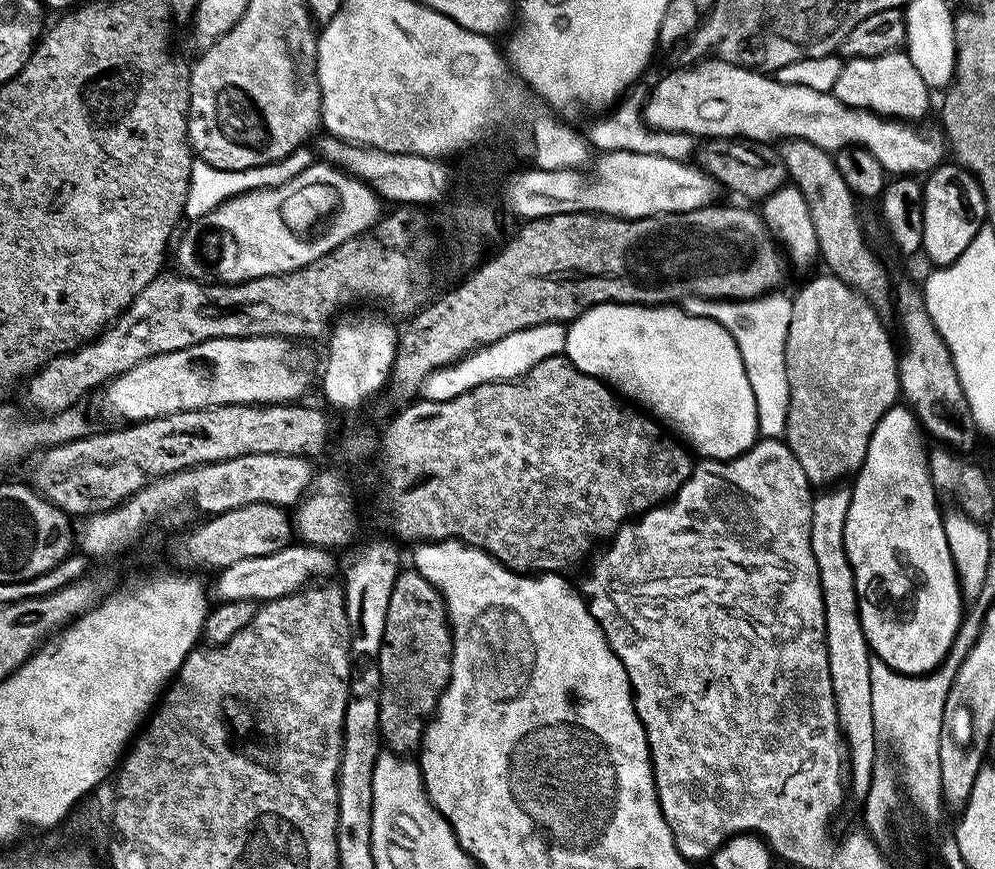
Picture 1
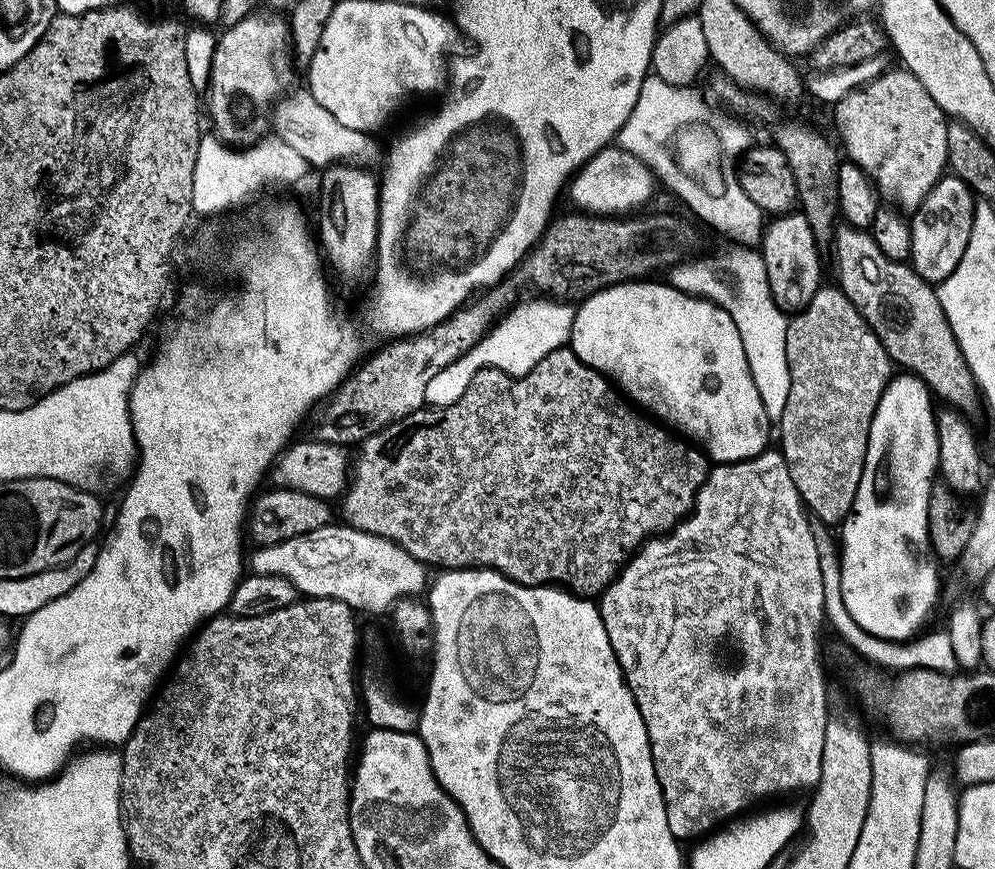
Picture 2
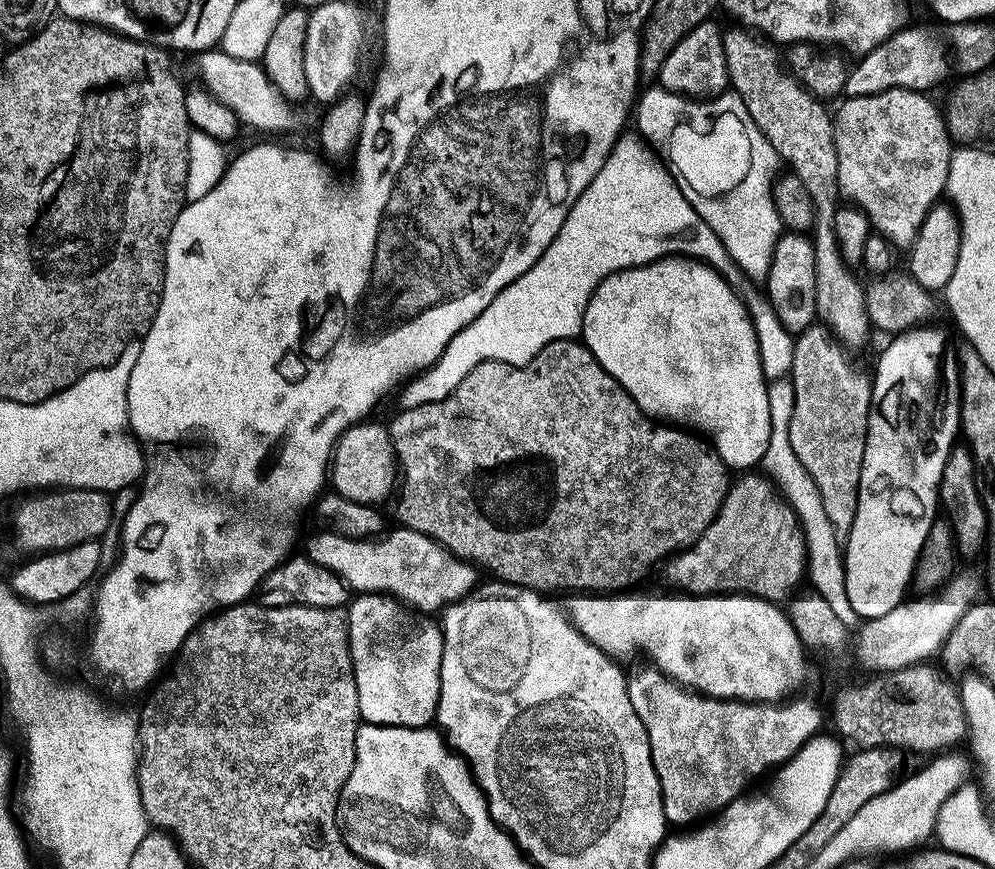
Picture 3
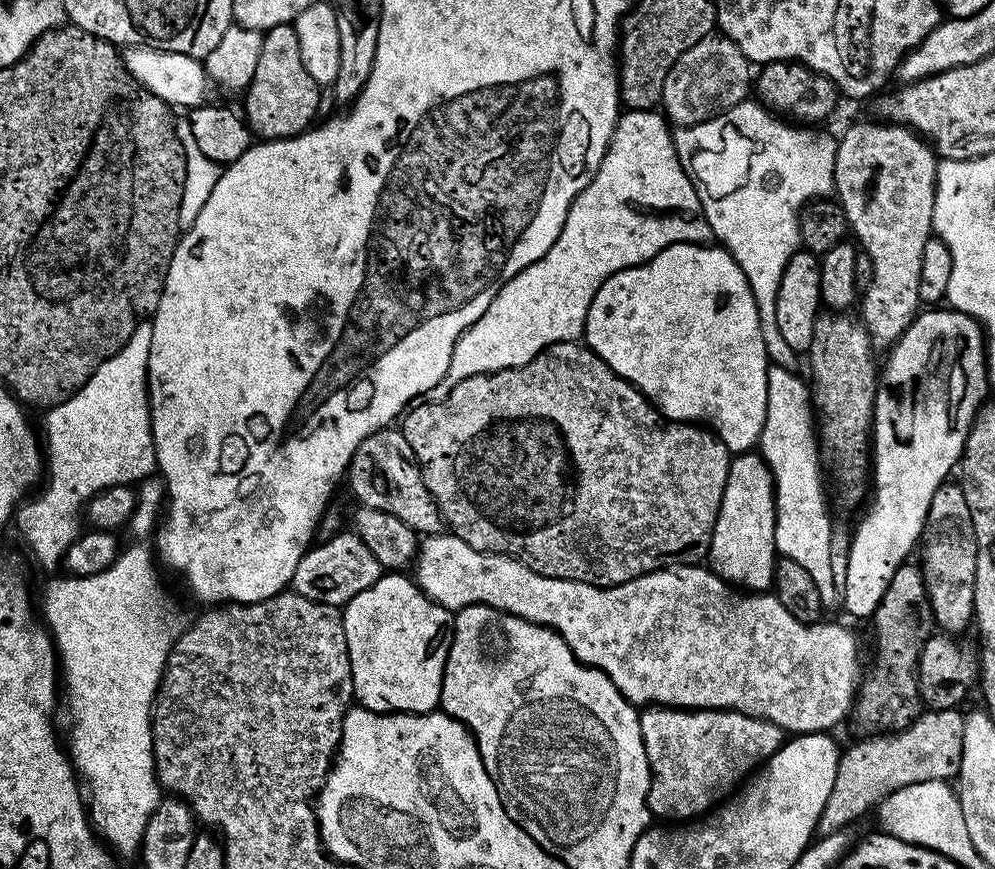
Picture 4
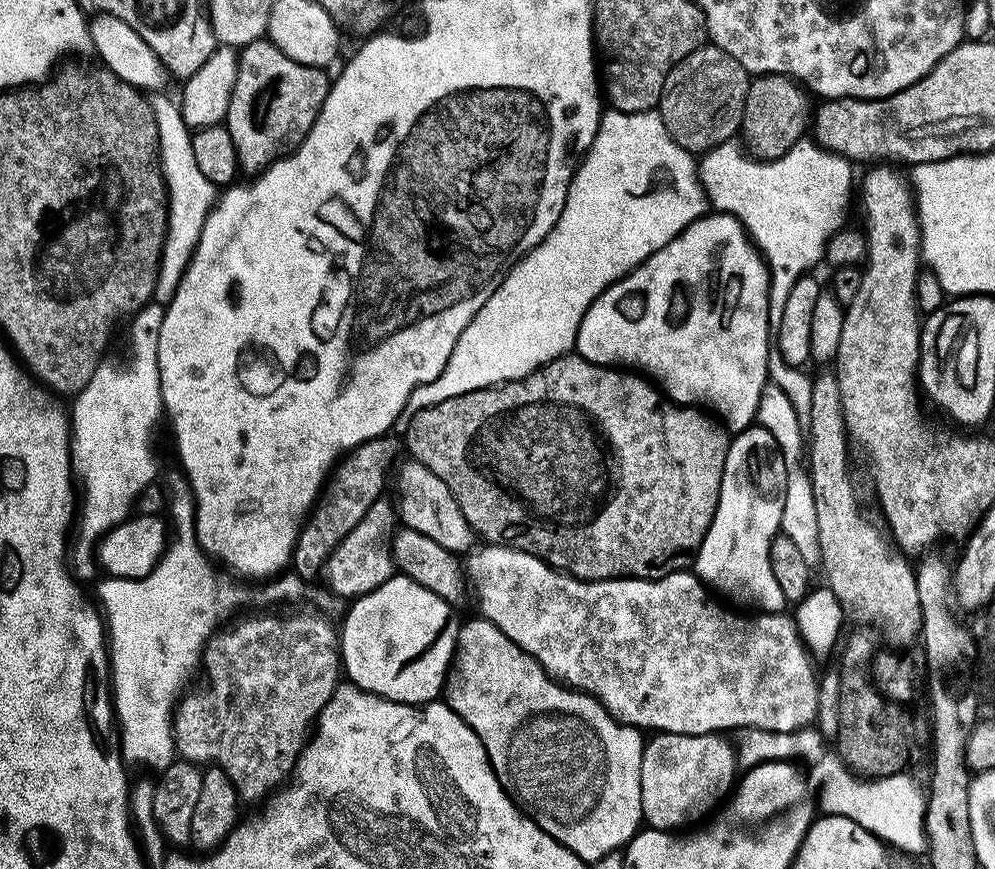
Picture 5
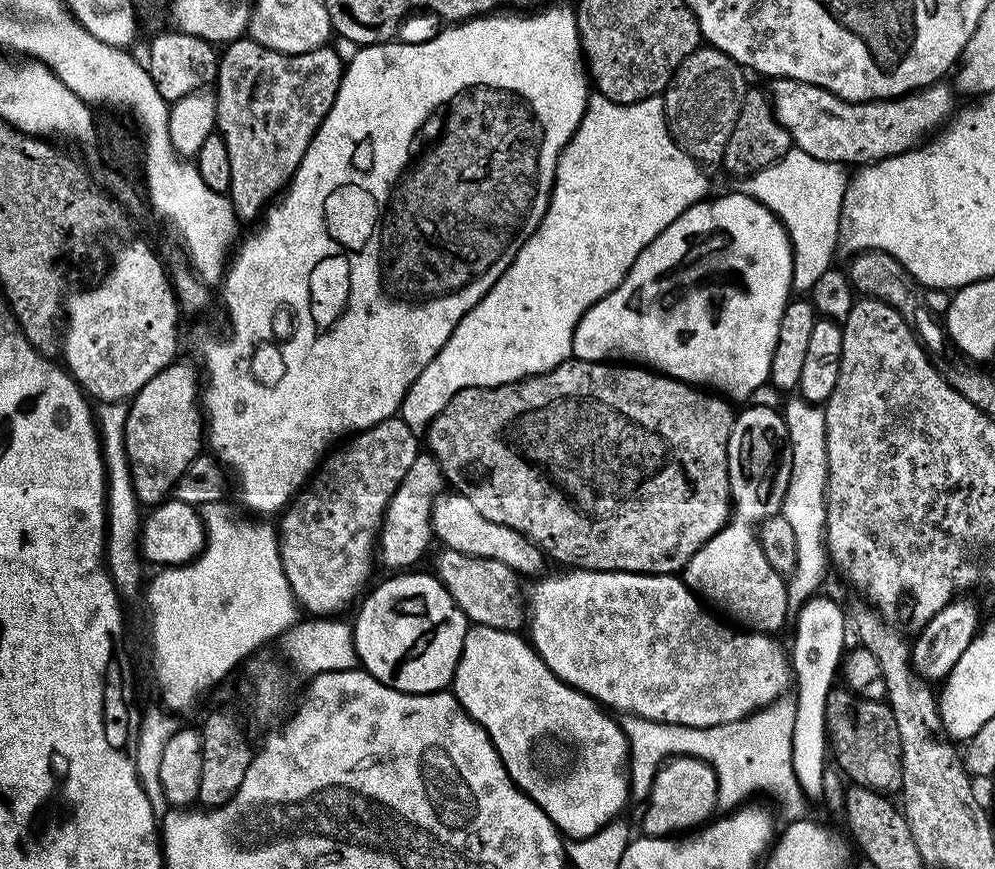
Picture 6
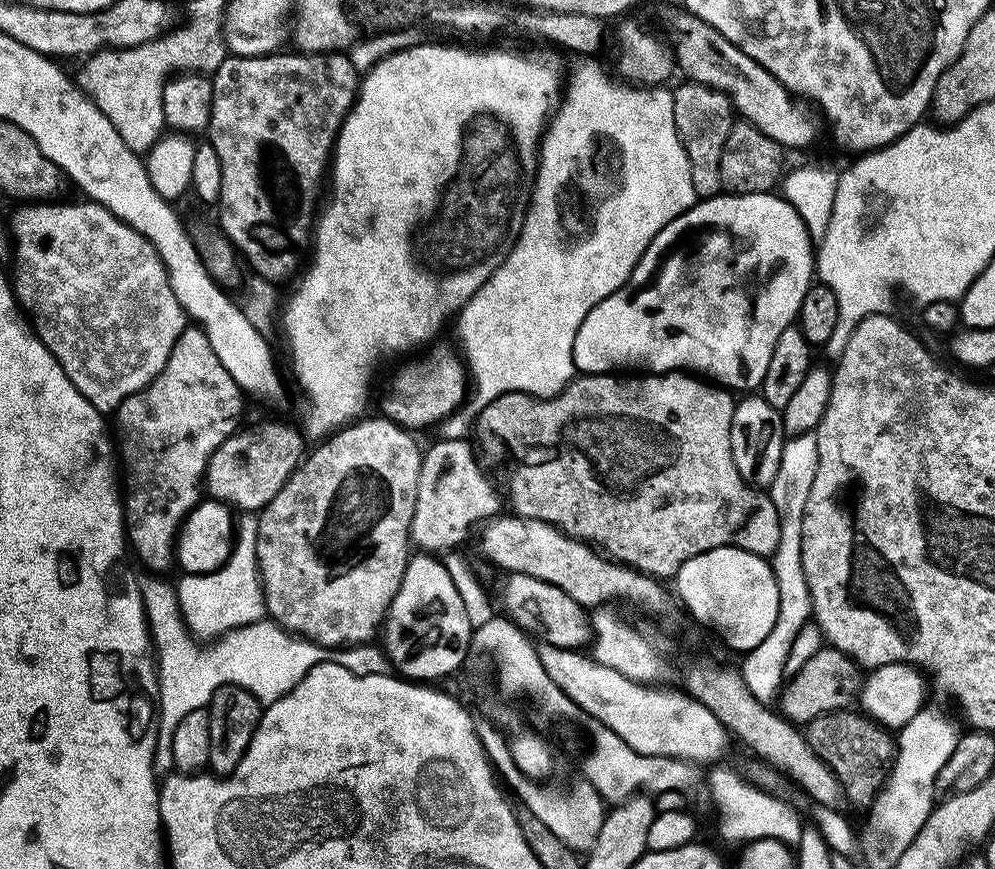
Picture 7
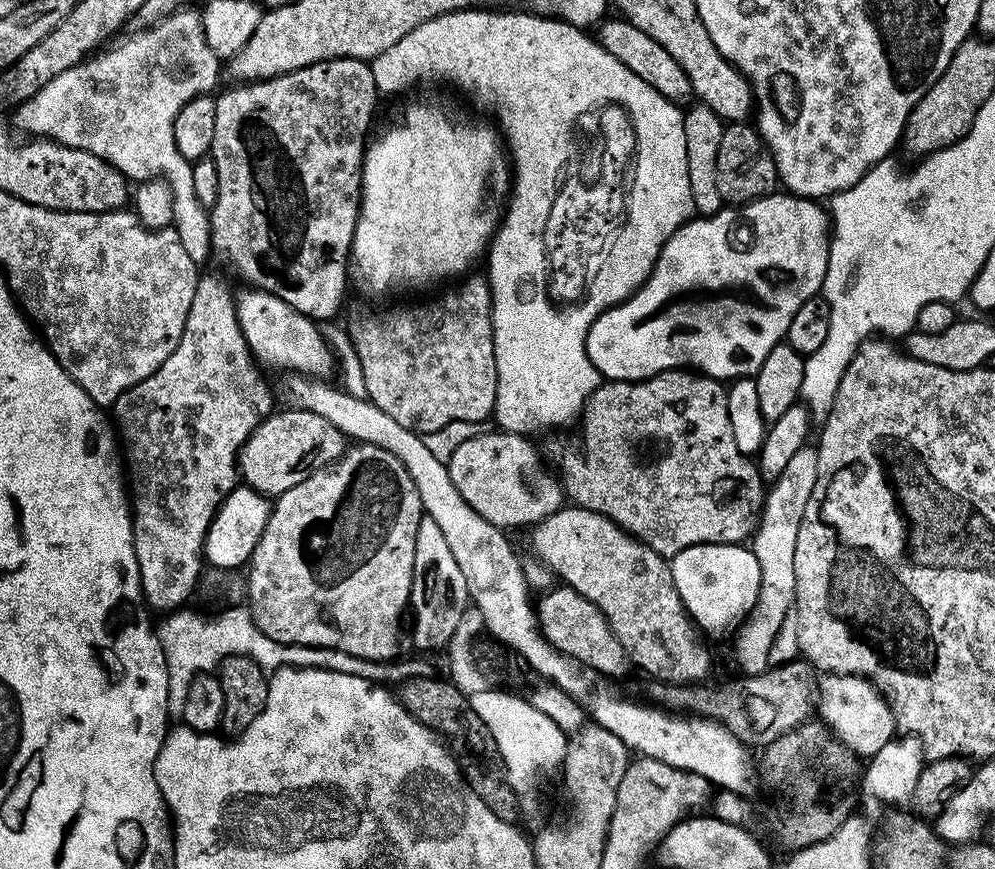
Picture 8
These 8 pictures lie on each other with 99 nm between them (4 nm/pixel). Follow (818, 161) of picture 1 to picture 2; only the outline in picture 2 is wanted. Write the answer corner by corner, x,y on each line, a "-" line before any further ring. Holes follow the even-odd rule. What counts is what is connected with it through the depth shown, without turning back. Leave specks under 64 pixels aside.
841,223
835,229
830,241
832,252
836,255
836,280
840,291
850,298
854,310
864,316
872,333
882,342
886,354
892,359
893,365
902,367
915,374
928,385
937,397
944,399
945,405
957,410
969,410
978,404
978,389
976,380
968,369
966,358
946,322
946,314
936,297
936,288
928,284
907,263
886,258
882,250
878,250
878,242
874,242
871,231
862,228
851,228
849,224

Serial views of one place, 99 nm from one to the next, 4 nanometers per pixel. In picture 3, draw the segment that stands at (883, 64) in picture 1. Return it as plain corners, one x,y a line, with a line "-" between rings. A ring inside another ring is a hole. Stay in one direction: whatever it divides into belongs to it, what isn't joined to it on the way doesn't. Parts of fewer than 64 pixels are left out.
891,88
878,94
869,96
850,96
847,97
837,112
834,112
832,129
834,130
834,146
838,154
838,186
840,187
841,197
849,205
863,210
866,218
871,222
873,229
879,235
884,236
897,250
907,250
911,248
926,214
930,214
932,207
945,195
948,186
948,175
950,174
950,162
954,151
954,141
948,134
948,125
943,111
936,109
936,104
931,100
931,95
923,92
915,92
909,88

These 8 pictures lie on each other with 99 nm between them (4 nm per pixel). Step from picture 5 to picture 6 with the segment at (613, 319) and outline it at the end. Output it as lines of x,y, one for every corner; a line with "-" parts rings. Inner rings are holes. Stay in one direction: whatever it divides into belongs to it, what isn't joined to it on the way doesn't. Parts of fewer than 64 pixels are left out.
740,190
730,193
729,196
720,196
717,200
705,198
690,206
678,218
674,218
674,222
670,222
670,226
666,226
662,234
658,234
658,238
654,238
654,242
650,242
650,246
646,246
642,254
638,254
634,266
630,266
620,285
584,313
572,335
572,356
578,360
631,362
633,365
671,376
674,380
682,380
685,384
715,390
729,401
747,401
754,390
769,383
774,350
778,346
778,326
782,323
784,308
790,303
792,295
792,244
788,241
787,230
776,219
776,215
765,204
758,203
752,196
745,196

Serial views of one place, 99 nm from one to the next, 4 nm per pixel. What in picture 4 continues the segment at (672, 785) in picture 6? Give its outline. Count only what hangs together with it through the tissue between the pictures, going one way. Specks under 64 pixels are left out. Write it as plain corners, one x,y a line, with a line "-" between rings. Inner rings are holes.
648,706
640,712
640,729
652,771
648,808
653,817
661,816
664,822
692,822
713,811
741,787
749,773
770,759
786,739
784,729
776,724
735,710

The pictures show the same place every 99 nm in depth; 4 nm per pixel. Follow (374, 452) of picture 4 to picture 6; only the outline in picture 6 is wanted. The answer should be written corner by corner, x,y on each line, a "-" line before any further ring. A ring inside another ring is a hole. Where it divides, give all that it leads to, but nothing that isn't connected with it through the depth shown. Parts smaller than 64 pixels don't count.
455,490
445,491
432,501
432,535
437,541
441,540
441,545
450,550
458,550
467,556
477,556
478,558
486,558
487,560
497,560
506,566
510,566
518,574
524,574
532,568
532,559
538,556
536,545
530,543
522,534
518,534
509,527
498,526
498,522
490,522
490,518
482,518
482,514
478,514
478,510
474,506
474,502
470,502
470,498
460,495

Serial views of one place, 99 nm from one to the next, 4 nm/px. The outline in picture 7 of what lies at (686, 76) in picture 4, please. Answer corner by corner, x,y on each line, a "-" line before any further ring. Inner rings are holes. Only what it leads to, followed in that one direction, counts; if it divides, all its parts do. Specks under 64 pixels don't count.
684,82
680,89
672,92
672,101
674,126
692,167
693,189
700,198
715,196
721,191
722,150
726,146
726,138
734,123
732,99
726,93
719,92
717,88
695,82

